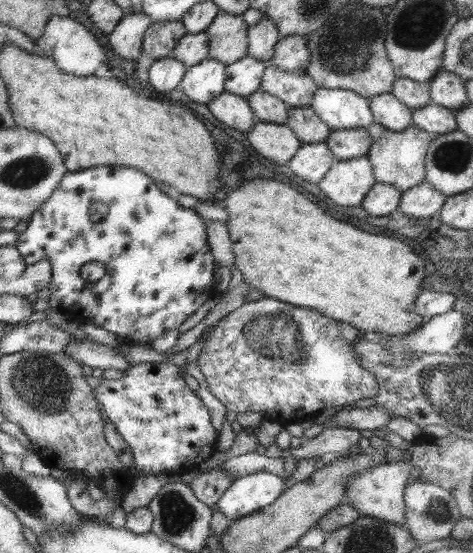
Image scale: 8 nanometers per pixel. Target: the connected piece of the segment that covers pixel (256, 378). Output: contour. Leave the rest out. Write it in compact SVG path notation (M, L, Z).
M267 298L241 305L217 321L210 336L199 351L199 367L211 395L219 400L226 411L259 413L263 418L273 417L282 426L300 424L311 413L330 412L347 408L357 399L369 399L379 385L365 371L348 346L346 327L337 320L325 317L315 310L296 307Z

